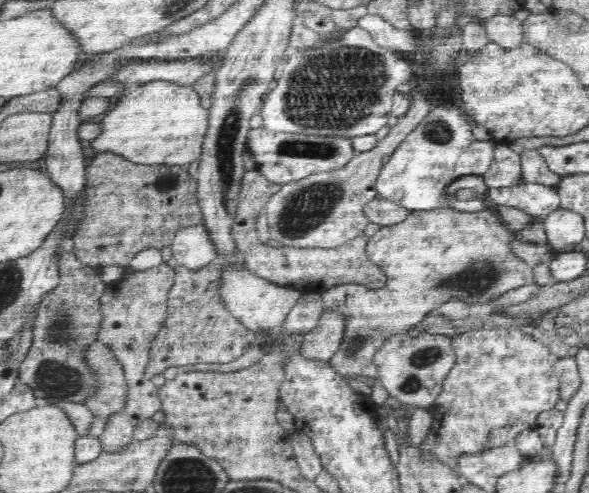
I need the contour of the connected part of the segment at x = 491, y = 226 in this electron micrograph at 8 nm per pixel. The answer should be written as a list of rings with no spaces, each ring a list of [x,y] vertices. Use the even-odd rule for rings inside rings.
[[[440,208],[439,210],[432,210],[431,212],[415,211],[411,212],[403,222],[391,226],[382,226],[381,229],[370,238],[366,248],[366,255],[371,262],[379,265],[385,273],[385,276],[387,277],[385,286],[382,289],[371,290],[363,285],[344,284],[337,285],[336,287],[321,293],[321,298],[323,298],[323,311],[328,309],[337,310],[337,312],[341,312],[341,314],[347,318],[347,325],[345,325],[345,333],[343,333],[340,349],[330,360],[331,366],[333,366],[335,371],[341,374],[343,378],[347,377],[349,374],[353,377],[364,375],[365,378],[376,378],[378,377],[378,372],[376,365],[374,364],[374,356],[381,347],[385,347],[385,343],[387,343],[386,339],[389,338],[390,335],[395,335],[396,333],[408,332],[415,324],[418,324],[423,318],[427,317],[428,313],[435,312],[435,309],[437,309],[439,305],[445,304],[446,301],[452,299],[461,300],[470,306],[476,303],[489,303],[513,289],[536,283],[530,265],[513,254],[513,250],[511,250],[511,243],[513,243],[513,241],[517,241],[516,232],[511,232],[507,228],[507,225],[502,223],[500,216],[491,213],[489,209],[479,211],[478,213],[461,213],[453,210],[453,208]]]

